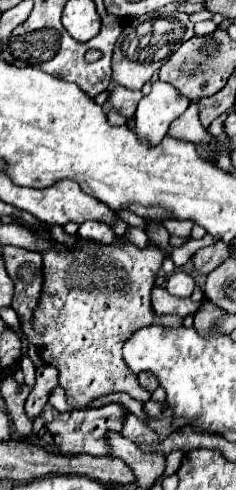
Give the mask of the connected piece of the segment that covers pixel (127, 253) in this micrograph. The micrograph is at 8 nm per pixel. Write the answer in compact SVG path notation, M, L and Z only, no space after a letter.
M77 238L73 248L59 244L57 240L53 242L53 248L41 252L43 290L33 318L21 322L23 336L39 350L39 354L43 350L45 364L59 370L59 386L63 386L71 406L85 408L93 400L113 392L127 392L129 396L147 402L151 392L139 386L137 374L125 364L121 348L139 328L177 328L183 324L183 318L157 316L151 308L151 288L165 260L163 252L153 244L137 248L123 238L113 244Z

